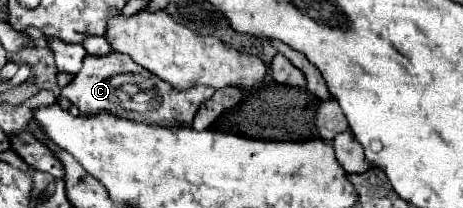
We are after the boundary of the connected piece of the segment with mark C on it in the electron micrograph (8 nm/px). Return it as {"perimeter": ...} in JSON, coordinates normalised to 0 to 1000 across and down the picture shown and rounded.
{"perimeter":[[[240,245],[227,274],[184,264],[175,341],[158,370],[149,409],[132,428],[132,457],[145,466],[158,505],[171,514],[179,553],[201,543],[244,543],[253,563],[326,591],[326,601],[413,601],[434,495],[451,486],[464,428],[447,409],[417,409],[417,428],[378,438],[374,409],[330,370],[313,322],[296,313],[283,274]]]}

